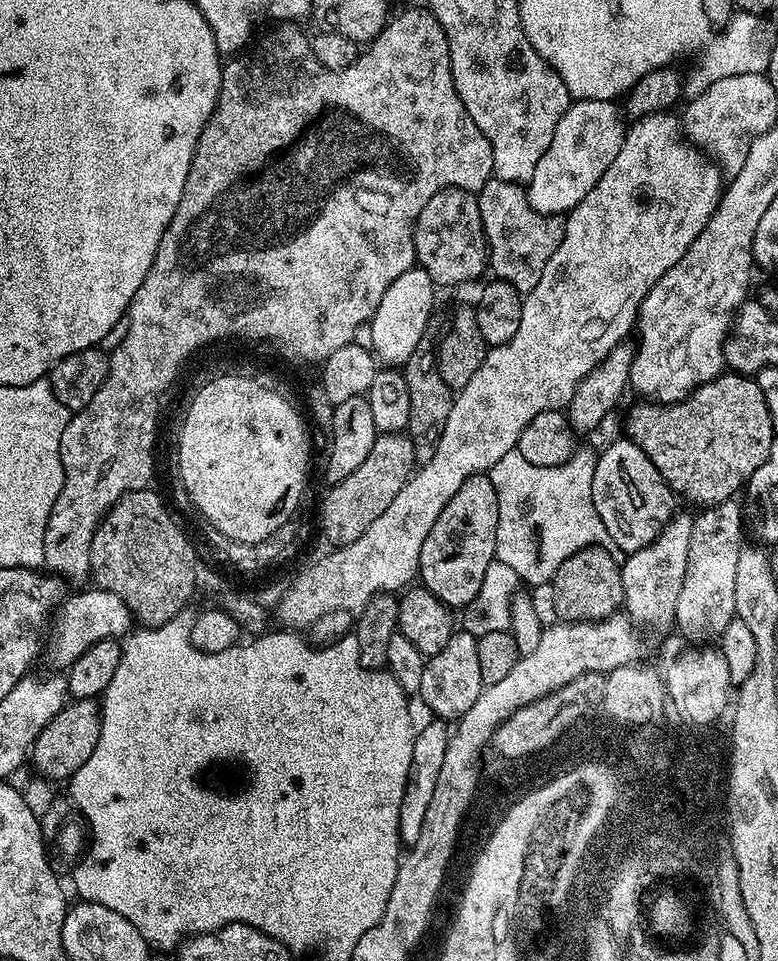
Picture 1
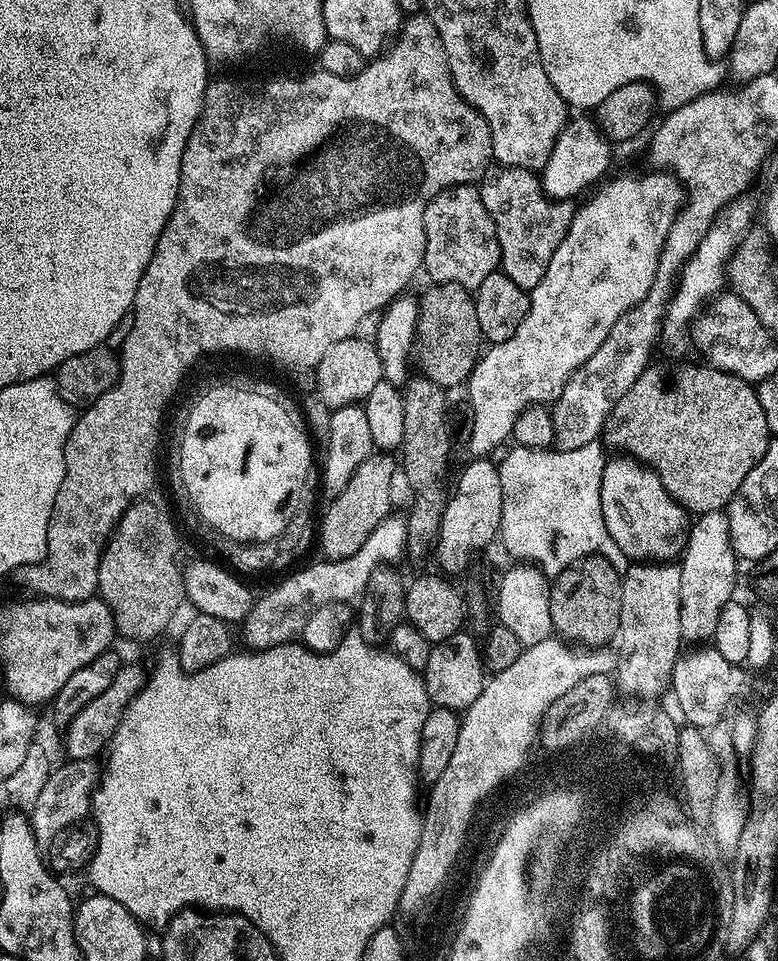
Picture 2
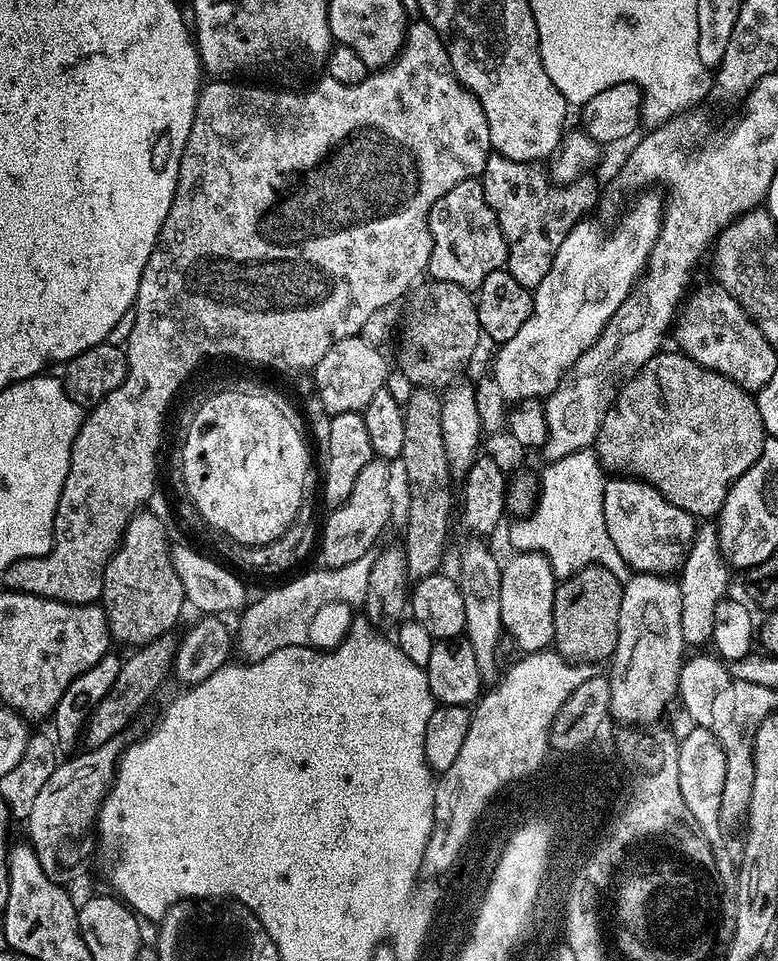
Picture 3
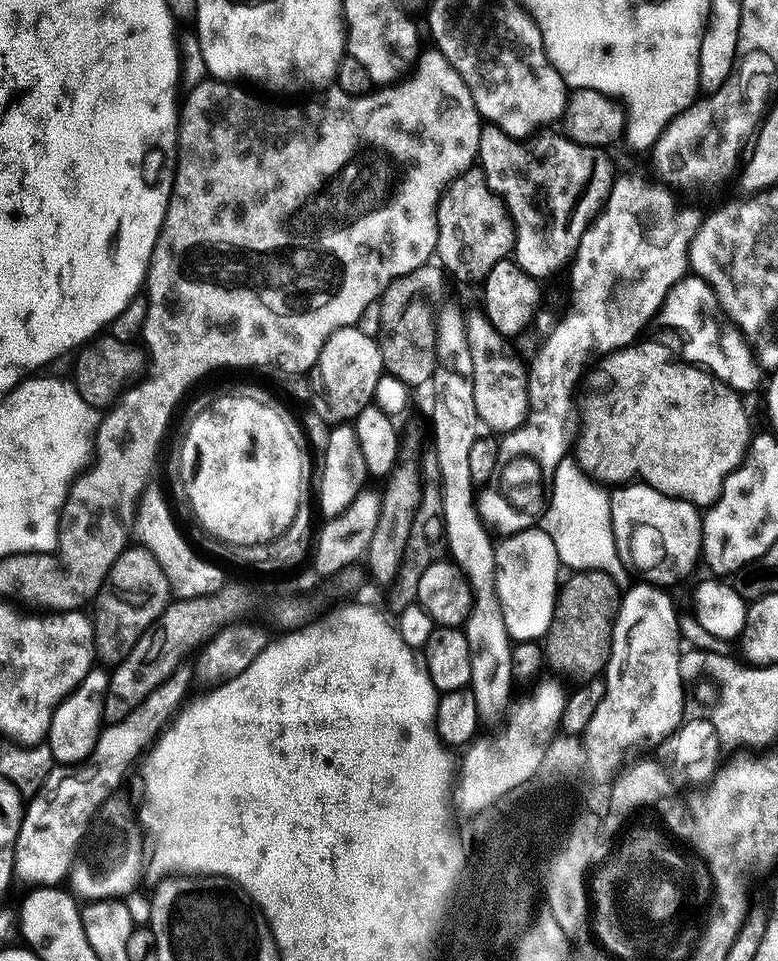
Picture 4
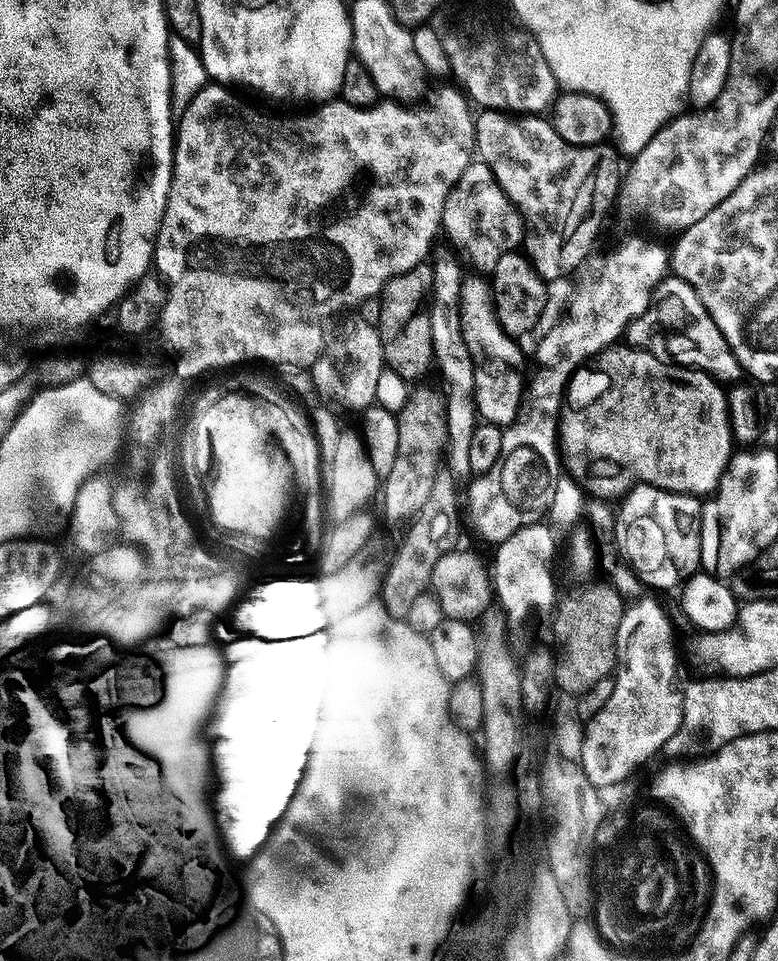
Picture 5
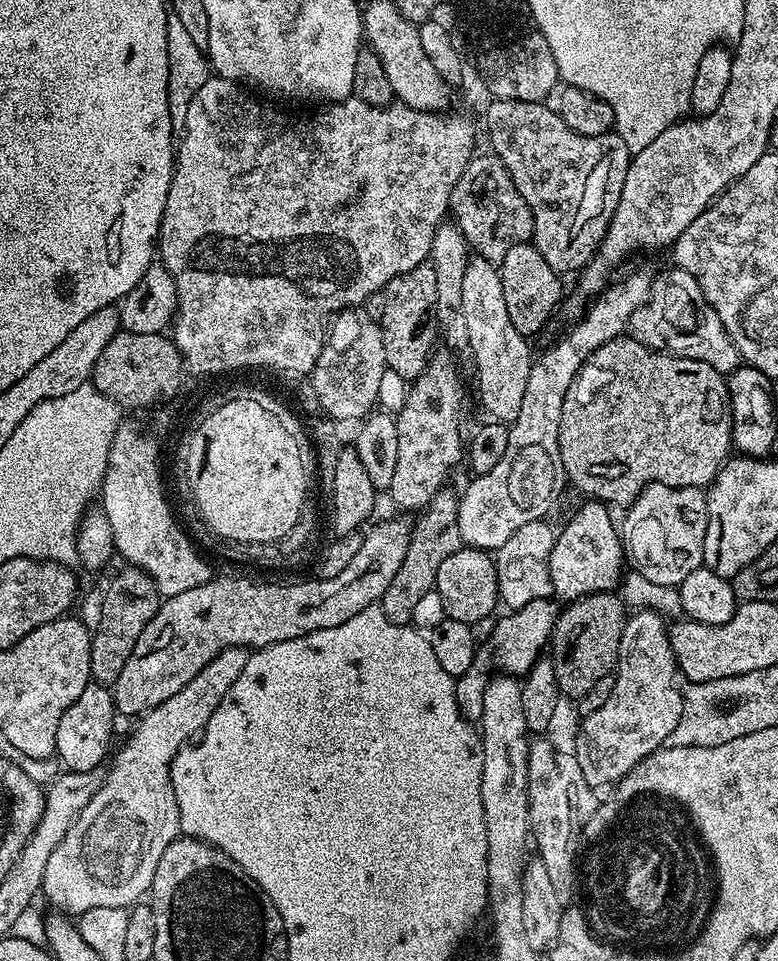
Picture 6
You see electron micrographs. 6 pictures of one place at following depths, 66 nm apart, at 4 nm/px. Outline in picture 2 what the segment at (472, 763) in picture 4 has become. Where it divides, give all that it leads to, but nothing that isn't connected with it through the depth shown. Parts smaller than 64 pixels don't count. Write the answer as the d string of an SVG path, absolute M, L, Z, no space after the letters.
M549 638L542 642L534 642L534 646L523 647L518 658L506 670L491 673L485 679L482 694L474 698L469 708L465 708L458 730L458 742L454 745L454 752L446 771L438 782L430 785L432 792L428 796L428 805L422 808L422 823L420 826L420 841L416 847L414 858L410 862L410 874L406 874L406 886L400 895L399 911L419 913L422 901L433 888L439 884L440 879L447 871L448 865L460 847L461 833L468 822L468 814L472 811L473 801L481 793L487 792L504 777L504 772L512 772L521 760L521 757L530 756L531 744L538 738L538 725L543 719L546 710L566 694L566 690L574 690L582 678L590 678L590 674L612 674L616 671L618 656L611 652L608 646L576 646L560 638Z

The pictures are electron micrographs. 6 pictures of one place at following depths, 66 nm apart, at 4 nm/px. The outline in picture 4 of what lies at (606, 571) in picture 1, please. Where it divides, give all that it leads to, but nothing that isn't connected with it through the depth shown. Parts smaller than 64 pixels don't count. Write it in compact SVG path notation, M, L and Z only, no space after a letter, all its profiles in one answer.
M596 569L573 571L569 576L556 593L550 630L542 641L543 659L568 676L596 678L603 673L612 653L612 627L620 608L622 588L615 584L610 574Z

